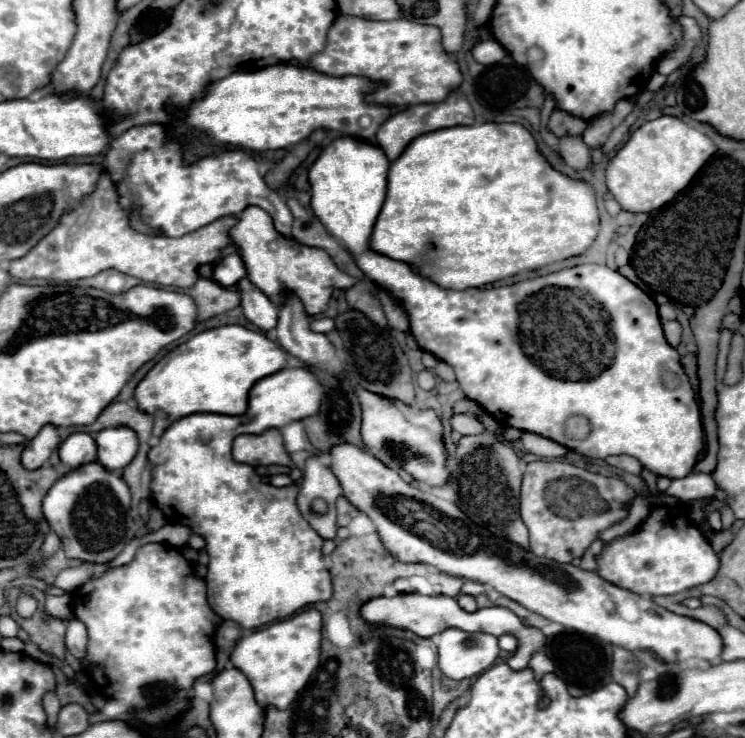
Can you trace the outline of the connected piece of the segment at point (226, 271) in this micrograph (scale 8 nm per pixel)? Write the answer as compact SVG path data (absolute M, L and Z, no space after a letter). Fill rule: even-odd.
M238 253L224 257L216 267L214 267L214 279L224 285L224 287L232 287L236 285L240 279L246 277L246 267L244 261L240 259Z

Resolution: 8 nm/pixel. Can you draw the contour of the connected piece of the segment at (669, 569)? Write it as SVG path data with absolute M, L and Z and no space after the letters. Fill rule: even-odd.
M652 507L646 519L642 519L636 531L614 539L604 545L596 557L596 573L616 585L638 595L678 595L686 589L708 583L718 567L720 559L702 531L692 525L682 507Z

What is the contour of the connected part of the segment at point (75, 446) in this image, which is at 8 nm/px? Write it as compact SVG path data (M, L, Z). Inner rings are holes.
M72 433L58 449L60 461L70 469L96 461L96 441L90 433Z

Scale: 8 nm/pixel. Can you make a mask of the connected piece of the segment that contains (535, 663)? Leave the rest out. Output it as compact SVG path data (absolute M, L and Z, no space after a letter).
M538 651L530 661L530 669L536 673L536 679L540 679L544 673L554 671L554 663L552 663L552 659L548 659L548 655L544 651Z

